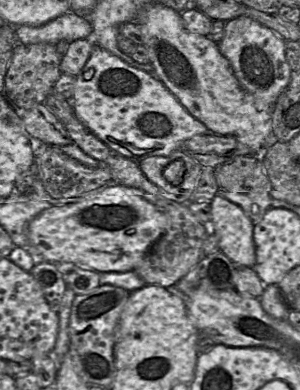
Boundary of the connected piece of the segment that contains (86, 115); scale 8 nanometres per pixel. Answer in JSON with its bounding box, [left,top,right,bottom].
[72,43,210,161]

